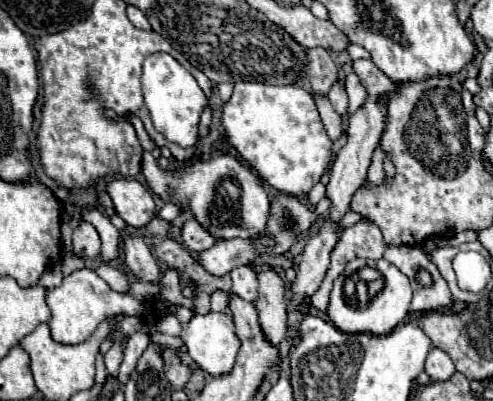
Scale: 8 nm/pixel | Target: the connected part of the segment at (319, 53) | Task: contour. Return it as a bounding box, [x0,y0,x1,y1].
[305,48,339,94]

